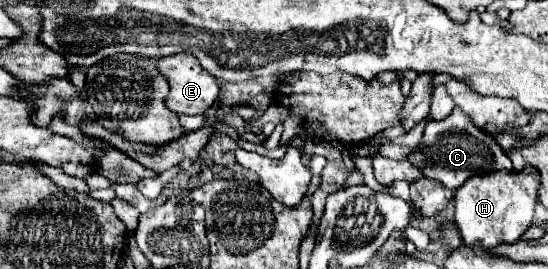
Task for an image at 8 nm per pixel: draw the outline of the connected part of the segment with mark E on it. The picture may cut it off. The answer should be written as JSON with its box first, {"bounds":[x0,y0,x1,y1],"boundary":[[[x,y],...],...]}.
{"bounds":[156,53,220,115],"boundary":[[[190,53],[160,57],[156,61],[156,69],[168,79],[170,93],[168,93],[164,103],[170,111],[184,113],[184,115],[204,115],[216,103],[216,97],[218,97],[218,91],[220,91],[216,77],[212,77],[208,71],[204,71],[200,67],[200,63],[196,61],[196,57],[192,57]]]}

